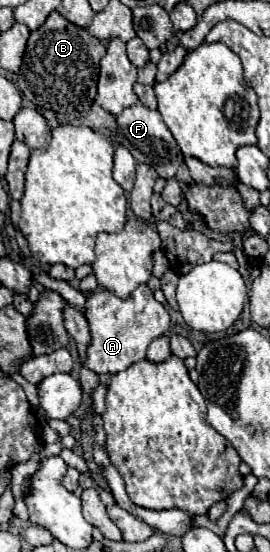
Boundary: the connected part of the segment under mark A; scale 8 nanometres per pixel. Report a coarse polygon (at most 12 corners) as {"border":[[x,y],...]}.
{"border":[[150,287],[88,295],[82,367],[118,373],[170,329]]}

